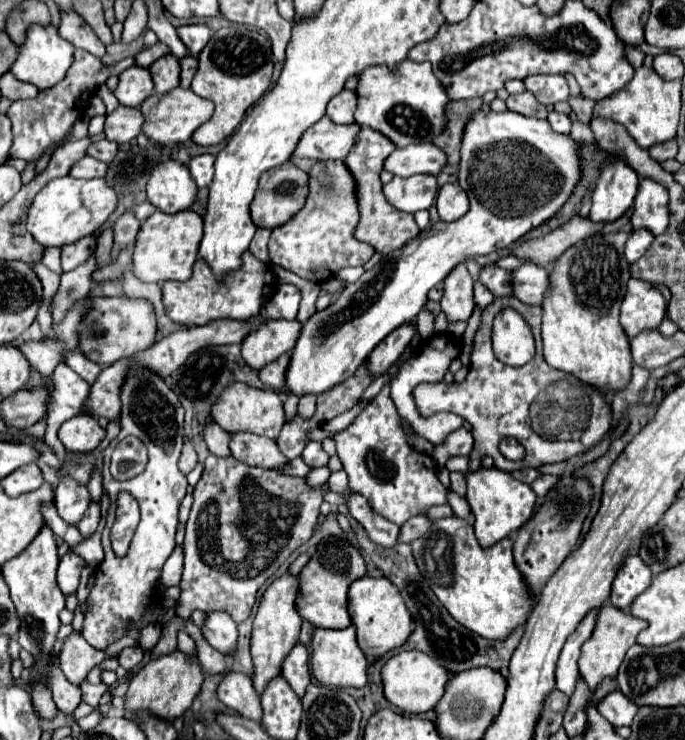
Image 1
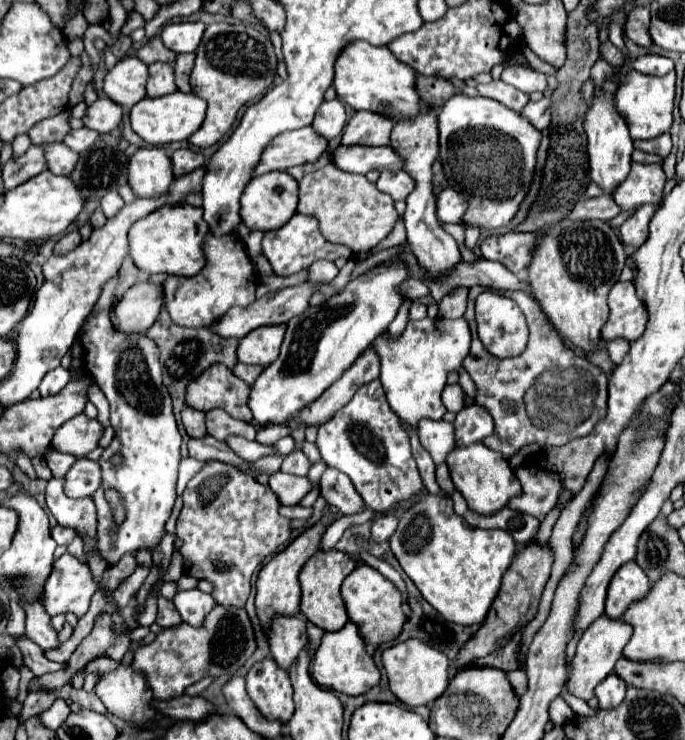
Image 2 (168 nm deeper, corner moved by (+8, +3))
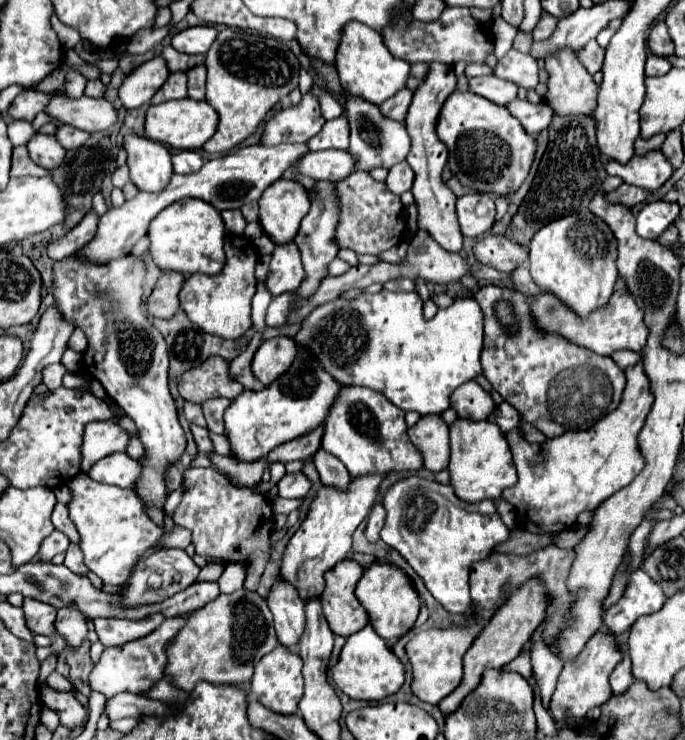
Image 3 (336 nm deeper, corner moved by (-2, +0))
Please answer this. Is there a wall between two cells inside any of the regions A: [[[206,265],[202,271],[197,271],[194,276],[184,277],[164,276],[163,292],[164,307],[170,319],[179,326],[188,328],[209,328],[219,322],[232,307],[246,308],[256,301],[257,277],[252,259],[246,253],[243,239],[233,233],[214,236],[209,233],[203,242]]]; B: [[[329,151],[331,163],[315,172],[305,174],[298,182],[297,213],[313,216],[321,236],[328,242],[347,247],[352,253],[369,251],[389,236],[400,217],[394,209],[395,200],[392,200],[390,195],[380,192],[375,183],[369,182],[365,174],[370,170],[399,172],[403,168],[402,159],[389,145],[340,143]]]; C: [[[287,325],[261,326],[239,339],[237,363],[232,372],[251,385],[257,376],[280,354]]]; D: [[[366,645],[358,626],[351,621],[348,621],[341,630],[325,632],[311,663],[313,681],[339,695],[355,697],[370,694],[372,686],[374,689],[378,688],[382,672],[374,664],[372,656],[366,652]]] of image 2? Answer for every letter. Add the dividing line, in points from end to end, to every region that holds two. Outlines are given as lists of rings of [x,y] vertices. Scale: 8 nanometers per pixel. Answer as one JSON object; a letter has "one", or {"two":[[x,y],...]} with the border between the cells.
{"A":"one","B":{"two":[[330,163],[333,163],[343,171],[364,175]]},"C":{"two":[[237,362],[256,364],[263,367]]},"D":"one"}

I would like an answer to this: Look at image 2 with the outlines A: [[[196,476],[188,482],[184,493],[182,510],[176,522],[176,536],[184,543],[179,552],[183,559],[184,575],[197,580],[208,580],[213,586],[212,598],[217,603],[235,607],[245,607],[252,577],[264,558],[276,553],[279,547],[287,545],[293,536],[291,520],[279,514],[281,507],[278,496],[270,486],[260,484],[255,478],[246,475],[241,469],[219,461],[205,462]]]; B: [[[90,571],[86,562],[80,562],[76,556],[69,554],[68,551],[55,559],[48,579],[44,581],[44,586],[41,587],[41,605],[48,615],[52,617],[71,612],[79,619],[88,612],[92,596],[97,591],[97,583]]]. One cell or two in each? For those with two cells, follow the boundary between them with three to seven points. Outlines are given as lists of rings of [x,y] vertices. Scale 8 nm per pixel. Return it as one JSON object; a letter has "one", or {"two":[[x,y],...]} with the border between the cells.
{"A":"one","B":"one"}

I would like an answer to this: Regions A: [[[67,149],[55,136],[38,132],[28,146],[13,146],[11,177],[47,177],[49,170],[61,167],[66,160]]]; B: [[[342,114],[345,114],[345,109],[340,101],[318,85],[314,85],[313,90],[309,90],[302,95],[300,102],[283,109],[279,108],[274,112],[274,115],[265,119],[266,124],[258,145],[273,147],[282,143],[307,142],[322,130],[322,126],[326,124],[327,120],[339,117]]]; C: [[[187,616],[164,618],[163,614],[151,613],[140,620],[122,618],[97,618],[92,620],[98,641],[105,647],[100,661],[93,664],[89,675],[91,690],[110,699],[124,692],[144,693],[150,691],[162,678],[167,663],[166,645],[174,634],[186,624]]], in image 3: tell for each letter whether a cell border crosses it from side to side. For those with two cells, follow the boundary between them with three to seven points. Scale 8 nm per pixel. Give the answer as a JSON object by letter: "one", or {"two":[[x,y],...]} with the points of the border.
{"A":{"two":[[27,146],[26,149],[29,156],[39,166],[48,170]]},"B":{"two":[[311,91],[316,95],[321,114],[327,119]]},"C":{"two":[[165,618],[148,634],[119,646],[105,648]]}}

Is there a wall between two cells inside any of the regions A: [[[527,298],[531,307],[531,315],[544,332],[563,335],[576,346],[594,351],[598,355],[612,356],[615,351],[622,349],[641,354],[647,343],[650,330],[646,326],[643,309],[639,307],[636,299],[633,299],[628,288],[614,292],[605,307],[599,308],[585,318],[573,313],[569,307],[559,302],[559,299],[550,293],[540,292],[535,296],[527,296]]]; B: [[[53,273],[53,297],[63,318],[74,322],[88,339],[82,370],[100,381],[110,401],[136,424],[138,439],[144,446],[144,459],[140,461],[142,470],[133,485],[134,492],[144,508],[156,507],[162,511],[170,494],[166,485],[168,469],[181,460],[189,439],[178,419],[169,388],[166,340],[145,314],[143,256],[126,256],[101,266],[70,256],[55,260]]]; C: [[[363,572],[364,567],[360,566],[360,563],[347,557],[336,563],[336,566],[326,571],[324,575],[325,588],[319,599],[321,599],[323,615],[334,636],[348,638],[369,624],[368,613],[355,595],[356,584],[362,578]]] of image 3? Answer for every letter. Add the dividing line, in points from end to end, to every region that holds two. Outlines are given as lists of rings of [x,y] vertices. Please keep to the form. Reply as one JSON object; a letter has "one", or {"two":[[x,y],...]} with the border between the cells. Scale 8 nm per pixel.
{"A":"one","B":"one","C":"one"}

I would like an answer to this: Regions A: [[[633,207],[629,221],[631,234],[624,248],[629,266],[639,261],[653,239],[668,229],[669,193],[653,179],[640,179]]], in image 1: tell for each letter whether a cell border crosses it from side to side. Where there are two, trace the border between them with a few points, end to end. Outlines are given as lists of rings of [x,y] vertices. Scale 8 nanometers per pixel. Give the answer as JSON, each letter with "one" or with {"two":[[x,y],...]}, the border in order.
{"A":{"two":[[630,229],[646,229],[655,237]]}}

